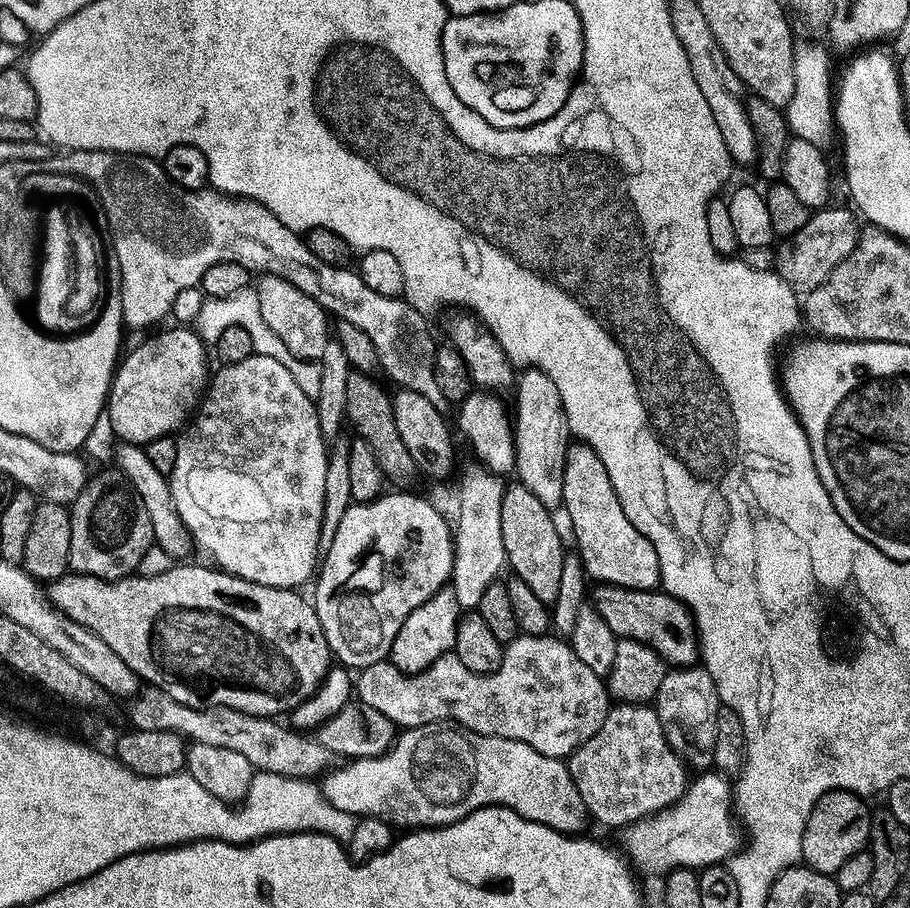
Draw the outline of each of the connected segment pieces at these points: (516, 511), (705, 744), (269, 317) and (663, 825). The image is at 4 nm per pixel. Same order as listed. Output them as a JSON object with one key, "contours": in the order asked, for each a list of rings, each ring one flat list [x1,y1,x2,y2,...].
{"contours":[[[519,482,507,485,505,497,502,498,502,539,505,543,507,567,513,577,526,582,526,585,530,586,530,590,534,592,535,597,549,606,555,606,559,602,559,590,562,589,562,572,566,555,564,540,560,537,560,532,556,529,552,516,553,513,548,507,542,502,538,502,538,498,534,498,534,494,526,485]],[[695,666,669,671,666,682,662,682,662,690,655,698,654,707,676,752,683,754,693,769,711,769,711,748,716,745,716,715,722,705,718,686,707,668]],[[261,275,255,281,254,289,258,294,263,321,282,340,288,353,301,361,321,362,326,348,334,341,330,324,328,328,330,316,326,309,313,296,304,294,298,290,298,286,286,282,286,278]],[[717,772,699,776,679,804,625,829,625,855,641,875,666,876,677,868,698,872,731,861,743,849,744,834,734,817,734,790,729,779]]]}

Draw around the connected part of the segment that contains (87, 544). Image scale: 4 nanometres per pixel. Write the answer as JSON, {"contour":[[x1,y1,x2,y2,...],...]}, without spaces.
{"contour":[[93,475,76,503,71,505,74,538,70,541,70,569,75,575,109,582,135,577,140,571,143,559,156,544,151,515,141,505,133,489,119,475,116,476]]}

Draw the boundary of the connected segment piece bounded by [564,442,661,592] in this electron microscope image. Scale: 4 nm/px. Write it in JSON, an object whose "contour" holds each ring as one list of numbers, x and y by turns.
{"contour":[[576,442,569,447,564,467,564,504,572,519,572,532,576,535,581,562,587,575,593,581,597,580,597,585,650,592,661,587,658,550,654,550,650,538,626,518,614,482,610,482,602,458,598,458,589,444]]}

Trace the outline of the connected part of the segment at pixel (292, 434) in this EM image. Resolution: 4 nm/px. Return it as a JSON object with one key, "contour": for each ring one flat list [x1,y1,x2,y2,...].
{"contour":[[254,355,246,358,246,362,230,364,219,369,221,372,211,377,210,387,203,397,202,403,195,413,194,419,183,429,177,446,177,465,170,477,172,502,178,518,184,525,184,531,209,556,211,563,221,572,229,572,232,576,241,576,246,582,254,582,258,586,303,589,308,579,317,575,318,565,322,560,319,548,322,534,324,507,326,506,327,470,330,444,324,440,322,426,319,425,317,401,302,392,294,380,294,375,283,365,281,360,269,356]]}

